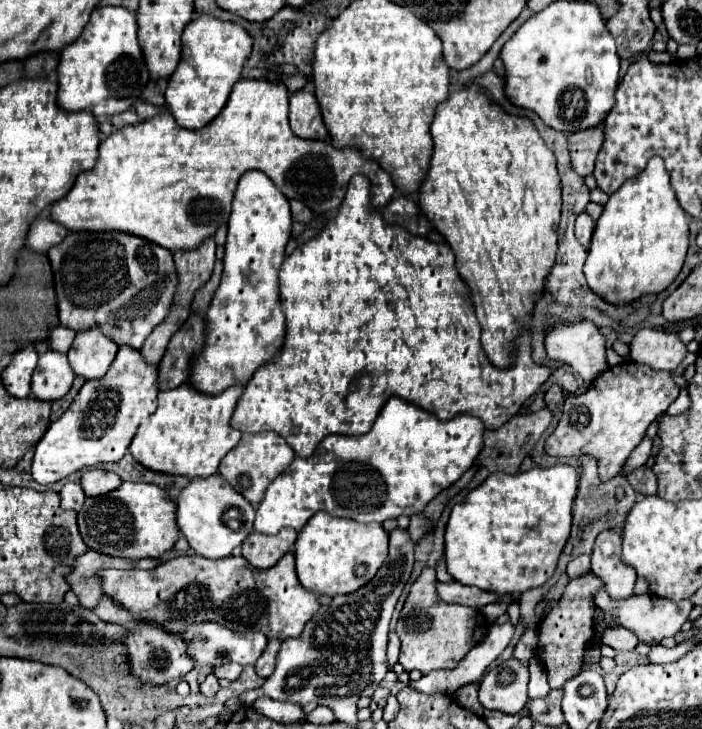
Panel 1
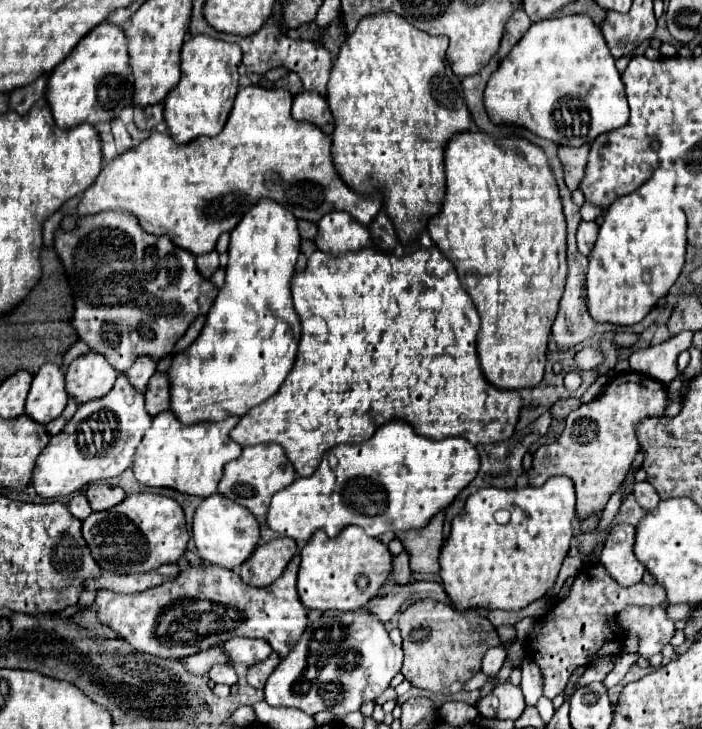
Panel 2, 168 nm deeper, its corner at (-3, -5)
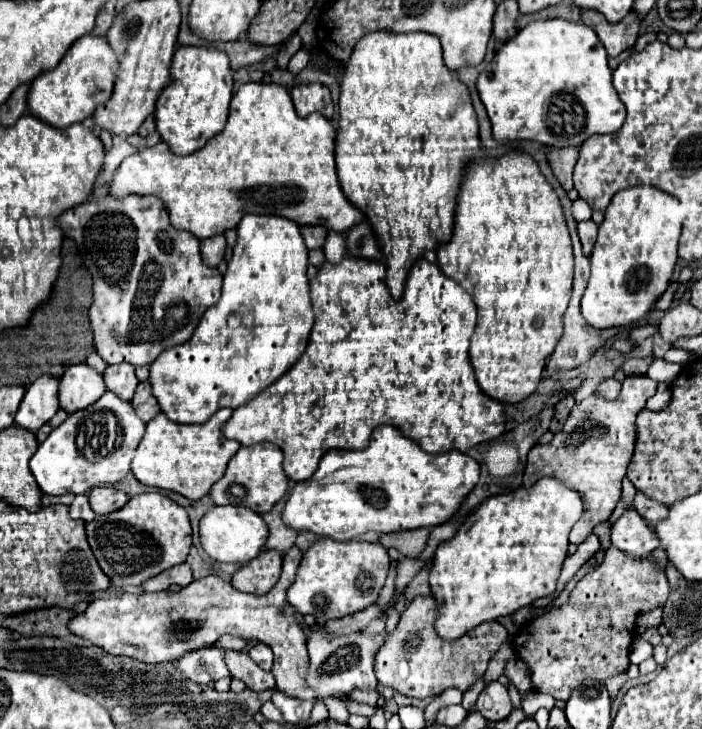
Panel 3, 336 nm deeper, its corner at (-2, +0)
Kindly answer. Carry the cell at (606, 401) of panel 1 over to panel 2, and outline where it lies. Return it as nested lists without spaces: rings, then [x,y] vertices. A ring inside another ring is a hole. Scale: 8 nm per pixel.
[[[623,372],[617,374],[605,388],[605,392],[595,398],[589,404],[581,404],[577,410],[573,410],[567,416],[565,422],[565,430],[559,436],[559,440],[555,444],[549,444],[545,448],[539,448],[533,454],[533,466],[527,472],[529,476],[529,484],[531,486],[543,486],[545,480],[549,476],[559,476],[565,474],[575,482],[575,490],[577,496],[581,498],[581,504],[577,504],[577,522],[589,518],[591,514],[601,514],[605,504],[609,502],[611,494],[623,484],[633,458],[639,452],[639,444],[637,444],[637,436],[635,436],[635,424],[641,422],[647,416],[663,416],[665,410],[665,402],[667,402],[667,388],[665,384],[659,384],[657,380],[643,376],[639,372]]]

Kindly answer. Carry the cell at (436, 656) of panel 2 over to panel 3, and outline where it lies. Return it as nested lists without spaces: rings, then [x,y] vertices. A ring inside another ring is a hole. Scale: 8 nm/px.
[[[432,595],[412,599],[412,603],[400,615],[396,631],[388,635],[386,645],[376,655],[374,671],[380,685],[394,687],[398,693],[416,699],[436,697],[450,687],[466,691],[470,683],[478,679],[478,675],[486,673],[488,661],[496,655],[500,645],[504,641],[510,641],[508,631],[498,621],[484,621],[474,627],[474,633],[446,641],[436,633],[436,617],[438,601]]]

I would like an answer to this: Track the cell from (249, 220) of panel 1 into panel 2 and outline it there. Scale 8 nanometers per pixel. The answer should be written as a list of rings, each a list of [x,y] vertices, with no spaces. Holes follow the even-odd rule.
[[[261,200],[255,204],[235,226],[231,232],[225,284],[219,290],[219,296],[215,298],[197,340],[185,350],[177,352],[167,370],[171,380],[171,412],[179,422],[189,426],[199,424],[201,420],[221,422],[227,416],[243,416],[279,390],[285,376],[293,368],[301,336],[301,322],[291,304],[291,276],[295,274],[299,246],[301,238],[297,218],[273,200]]]

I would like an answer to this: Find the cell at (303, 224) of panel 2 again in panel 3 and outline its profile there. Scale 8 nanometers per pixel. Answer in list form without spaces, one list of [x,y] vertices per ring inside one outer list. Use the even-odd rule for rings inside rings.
[[[302,225],[300,231],[302,231],[302,237],[304,237],[308,249],[322,249],[324,237],[326,237],[326,227],[322,227],[322,225]]]

